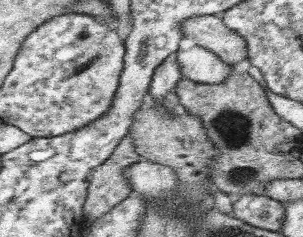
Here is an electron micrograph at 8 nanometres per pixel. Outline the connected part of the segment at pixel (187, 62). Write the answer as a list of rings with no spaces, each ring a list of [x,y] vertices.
[[[200,46],[176,51],[182,77],[194,83],[222,83],[232,75],[232,67],[224,63],[215,53]]]

